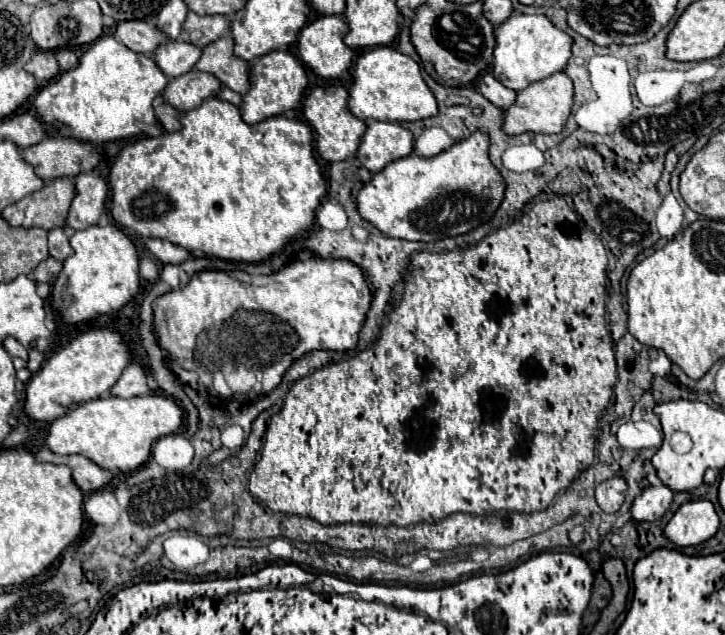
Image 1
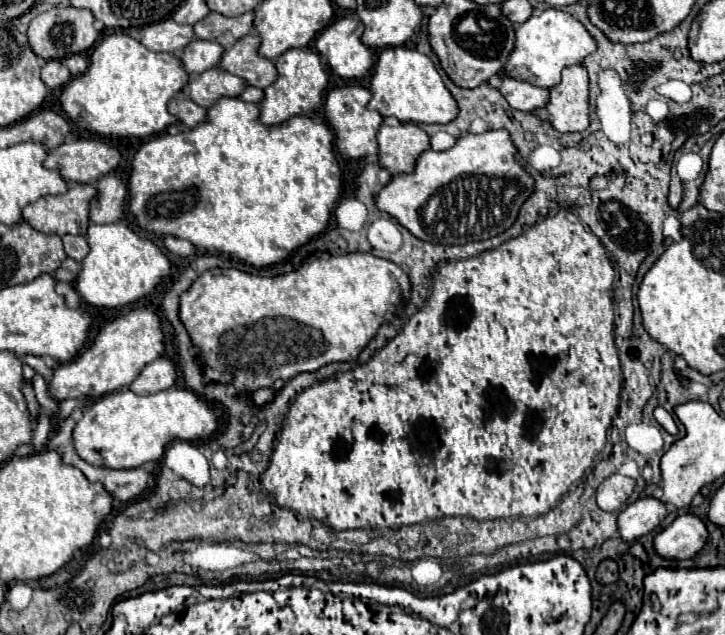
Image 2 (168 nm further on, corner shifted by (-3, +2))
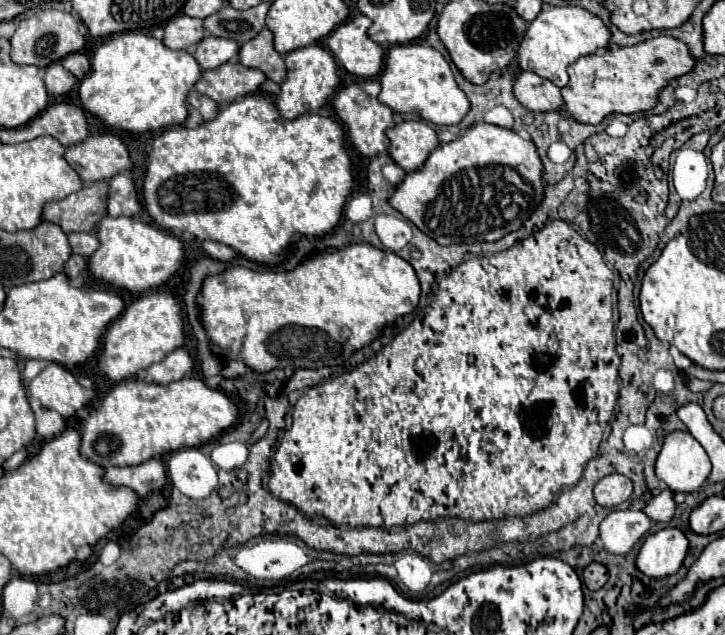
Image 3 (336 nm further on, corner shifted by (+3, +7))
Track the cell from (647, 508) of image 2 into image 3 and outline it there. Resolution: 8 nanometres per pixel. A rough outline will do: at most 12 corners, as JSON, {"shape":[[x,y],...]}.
{"shape":[[616,509],[600,523],[606,551],[624,555],[650,529],[644,511]]}

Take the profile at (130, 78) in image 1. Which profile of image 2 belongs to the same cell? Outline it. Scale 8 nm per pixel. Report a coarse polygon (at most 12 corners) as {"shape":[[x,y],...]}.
{"shape":[[128,34],[94,48],[60,102],[80,128],[148,138],[178,122],[178,56]]}

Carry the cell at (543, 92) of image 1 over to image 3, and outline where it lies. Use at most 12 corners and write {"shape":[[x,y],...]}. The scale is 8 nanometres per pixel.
{"shape":[[660,35],[568,67],[562,111],[578,123],[640,113],[694,67]]}

